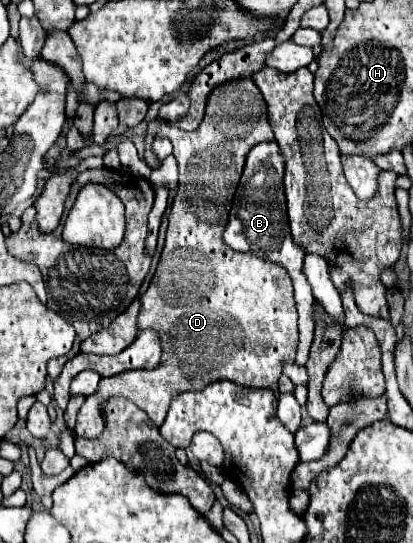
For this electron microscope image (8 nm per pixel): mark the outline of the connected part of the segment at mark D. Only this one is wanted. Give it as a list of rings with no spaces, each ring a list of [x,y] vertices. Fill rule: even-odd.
[[[250,78],[228,80],[210,92],[204,118],[196,130],[184,132],[180,128],[172,128],[170,124],[162,124],[160,134],[170,138],[174,144],[174,158],[178,162],[180,180],[172,202],[172,212],[168,214],[166,244],[158,268],[148,290],[140,298],[138,330],[148,330],[150,326],[158,332],[162,344],[162,362],[154,370],[128,370],[110,378],[102,378],[98,392],[88,396],[78,412],[78,422],[74,428],[76,436],[92,438],[102,434],[98,404],[110,396],[126,396],[158,426],[164,422],[172,396],[186,390],[202,390],[208,382],[232,380],[242,386],[270,388],[278,396],[278,378],[282,376],[282,368],[284,364],[292,364],[296,356],[298,312],[294,306],[292,280],[288,272],[266,258],[228,248],[222,238],[246,154],[252,146],[274,140],[266,102],[258,86]]]

